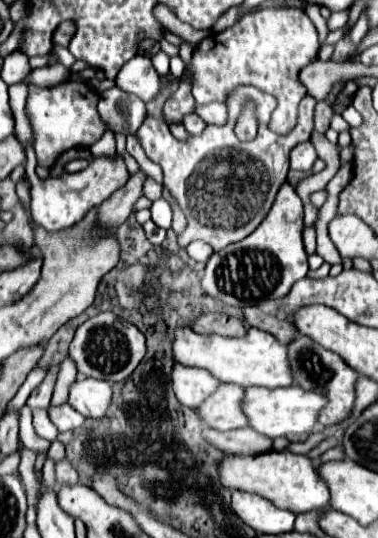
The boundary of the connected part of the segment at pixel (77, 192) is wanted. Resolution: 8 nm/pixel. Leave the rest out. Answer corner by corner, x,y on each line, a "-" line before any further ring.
28,147
26,153
26,175
30,179
30,213
34,215
34,223
44,227
46,231
62,231
74,227
78,221
86,217
86,213
96,207
98,203
106,201
114,191
118,191
128,181
126,165
120,157
114,161
106,161
106,157
92,159
92,163
78,173
64,173
60,177
40,179
36,175
37,160
33,147

